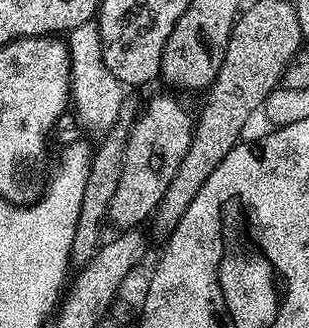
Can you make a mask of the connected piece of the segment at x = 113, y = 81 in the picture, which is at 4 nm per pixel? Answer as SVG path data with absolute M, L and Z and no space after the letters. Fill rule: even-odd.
M95 19L87 20L82 26L71 29L67 33L66 43L72 59L72 94L71 107L79 127L103 134L116 125L120 111L126 99L125 89L118 78L110 74L106 62L102 58L102 42L100 26ZM124 91L124 92L123 92ZM76 107L76 108L75 108Z

